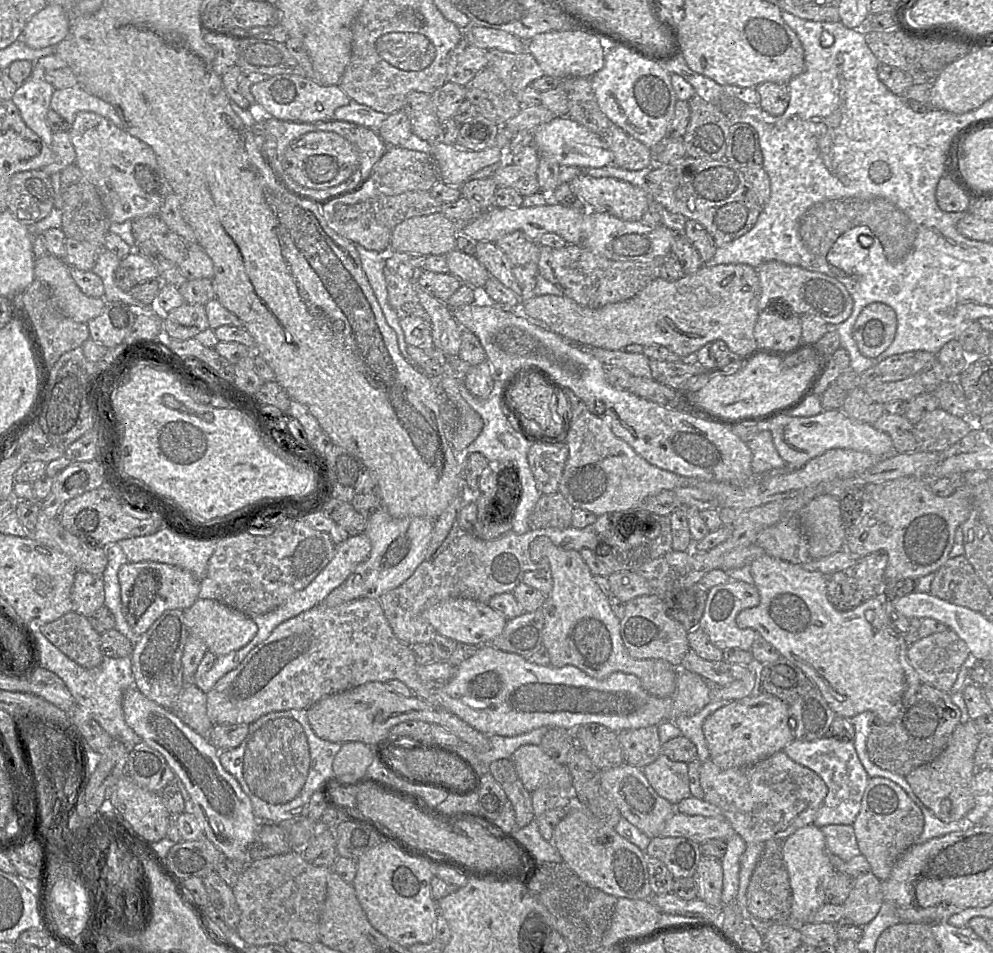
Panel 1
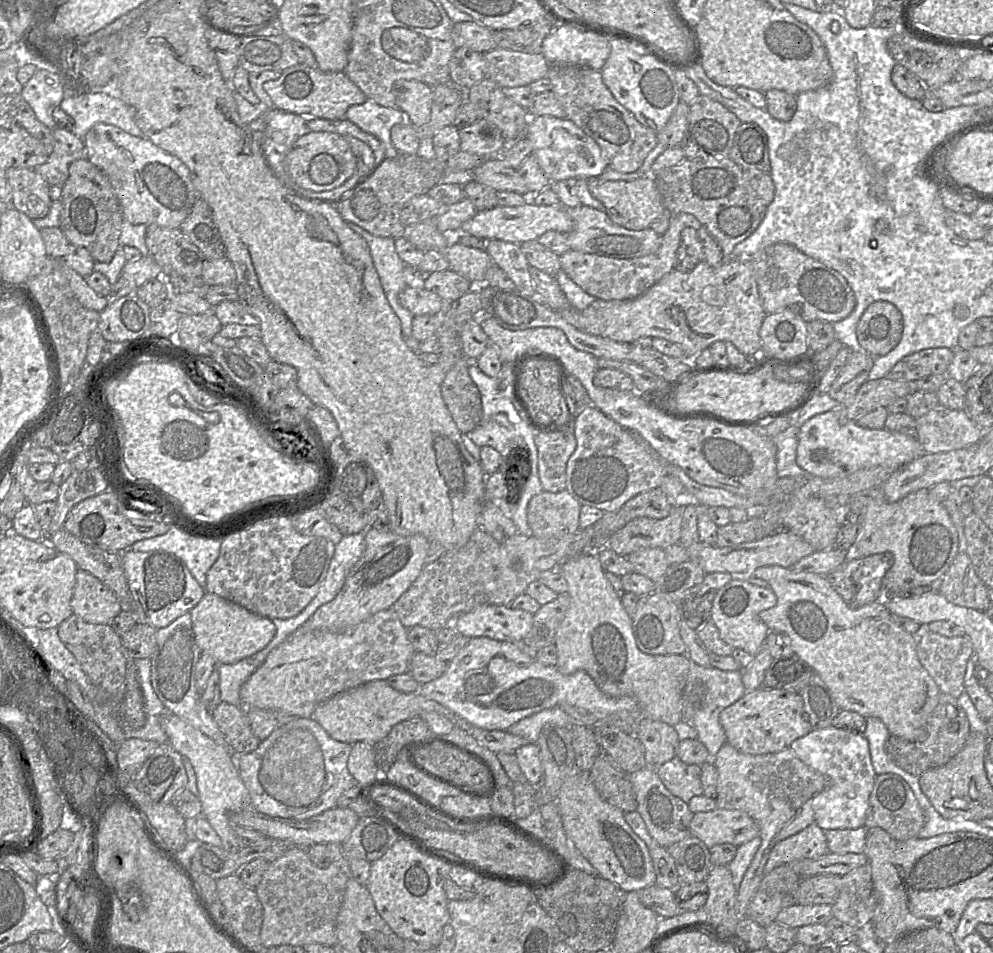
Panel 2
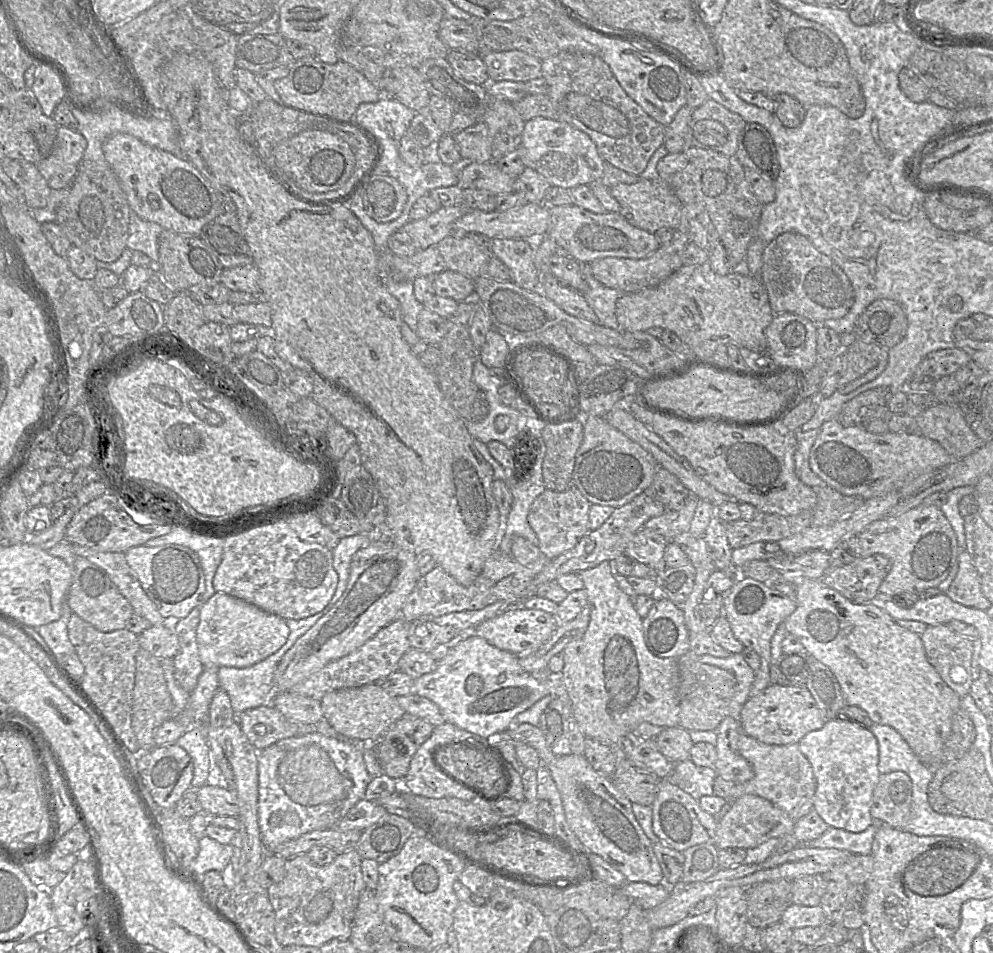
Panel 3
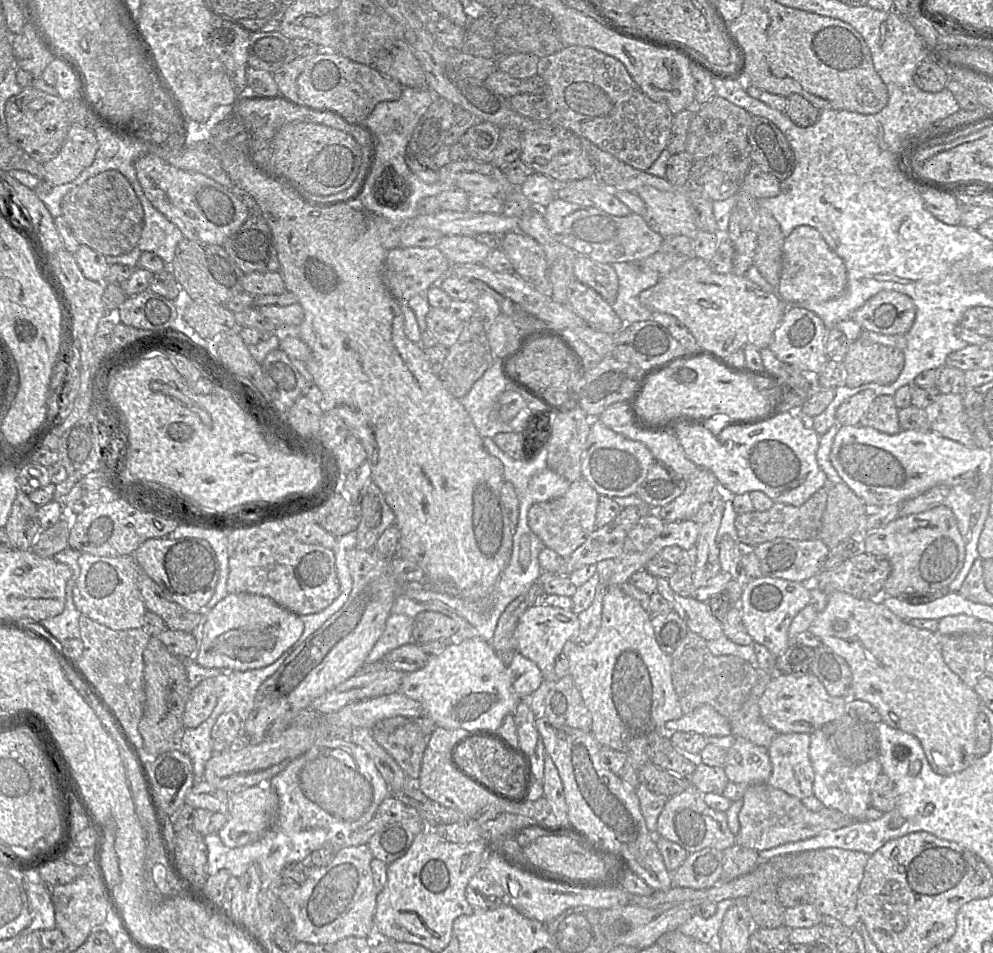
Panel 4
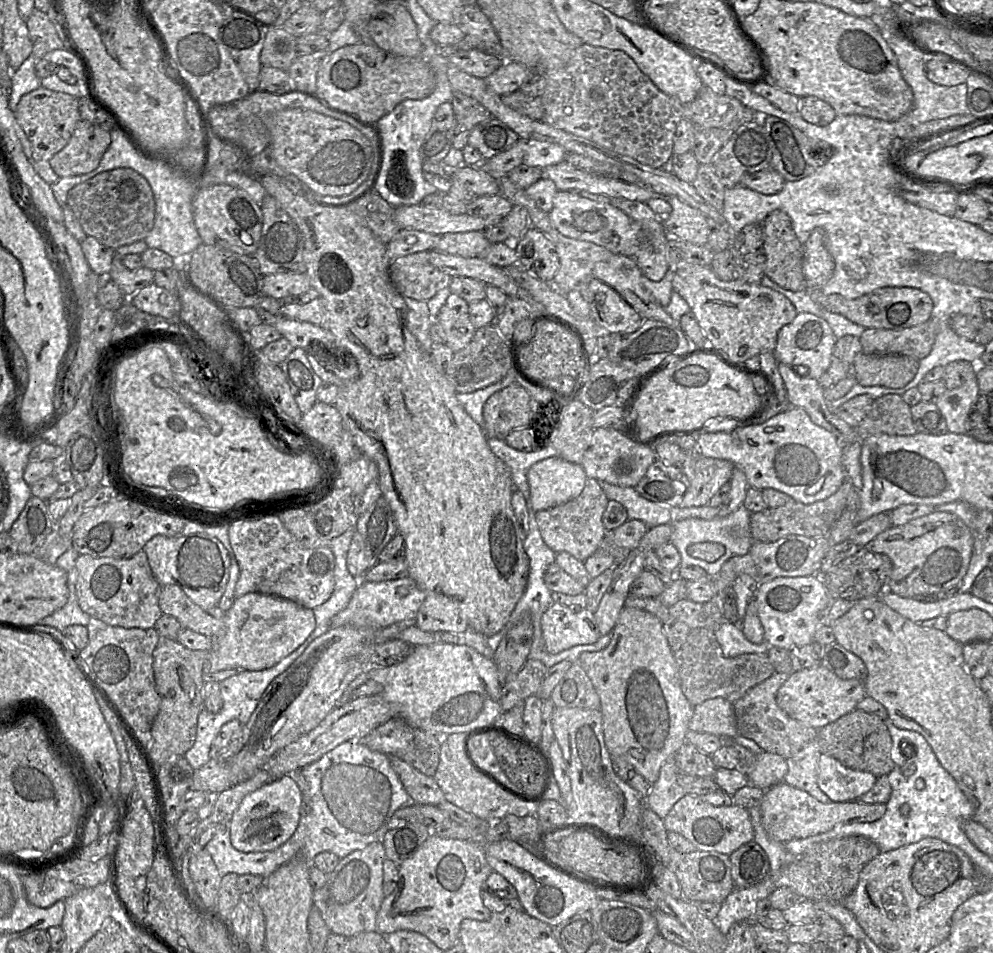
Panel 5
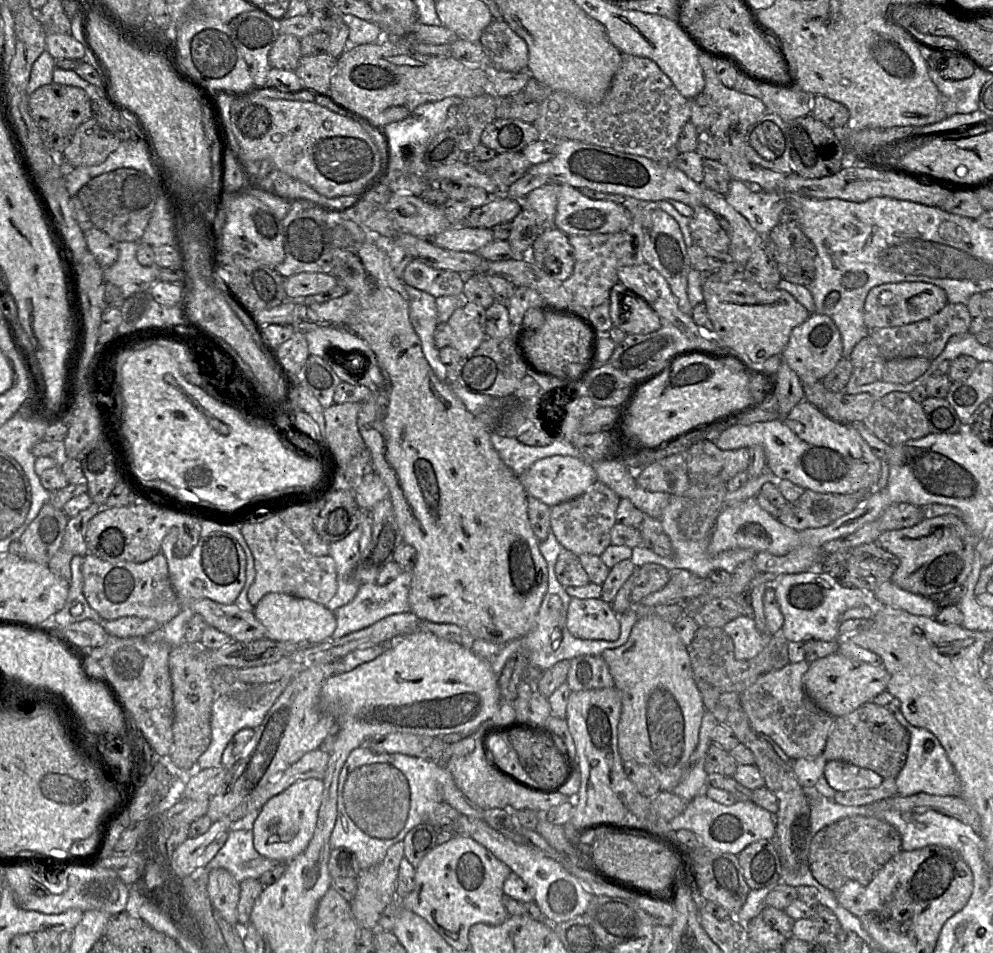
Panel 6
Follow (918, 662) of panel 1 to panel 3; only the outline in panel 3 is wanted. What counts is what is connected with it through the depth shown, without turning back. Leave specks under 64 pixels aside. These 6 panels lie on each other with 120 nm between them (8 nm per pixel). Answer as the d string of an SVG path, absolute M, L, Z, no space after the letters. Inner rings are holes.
M947 624L930 625L920 636L927 659L942 680L961 698L970 694L971 685L977 679L977 671L972 666L975 640L957 634Z

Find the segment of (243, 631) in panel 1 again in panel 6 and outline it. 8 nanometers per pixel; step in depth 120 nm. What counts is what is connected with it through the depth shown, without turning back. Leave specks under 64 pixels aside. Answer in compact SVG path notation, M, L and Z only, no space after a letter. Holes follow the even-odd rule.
M284 593L264 595L254 606L253 613L265 627L265 638L275 641L318 644L330 639L336 628L335 614L325 605Z

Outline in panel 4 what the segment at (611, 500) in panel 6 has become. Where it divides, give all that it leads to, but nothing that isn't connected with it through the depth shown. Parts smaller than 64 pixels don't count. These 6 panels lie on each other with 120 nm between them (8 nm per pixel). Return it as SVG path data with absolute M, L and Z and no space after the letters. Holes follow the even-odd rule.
M582 477L571 483L567 492L556 499L534 503L528 511L528 525L546 548L563 558L570 556L596 530L596 510L600 495Z

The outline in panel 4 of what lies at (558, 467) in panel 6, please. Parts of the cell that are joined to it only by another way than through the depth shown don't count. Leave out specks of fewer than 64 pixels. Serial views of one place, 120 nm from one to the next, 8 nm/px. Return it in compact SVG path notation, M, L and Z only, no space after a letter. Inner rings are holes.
M549 468L536 474L529 481L529 494L534 503L546 502L564 495L571 483Z

